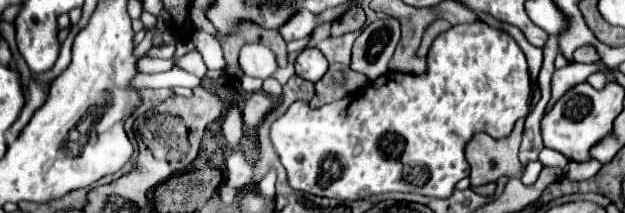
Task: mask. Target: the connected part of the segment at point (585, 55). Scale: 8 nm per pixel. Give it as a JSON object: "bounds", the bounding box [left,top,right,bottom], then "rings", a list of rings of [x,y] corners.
{"bounds":[573,45,601,63],"rings":[[[583,45],[583,47],[575,49],[573,57],[575,57],[577,63],[593,63],[593,61],[599,61],[601,59],[599,53],[597,53],[597,49],[595,47],[589,47],[589,45]]]}

